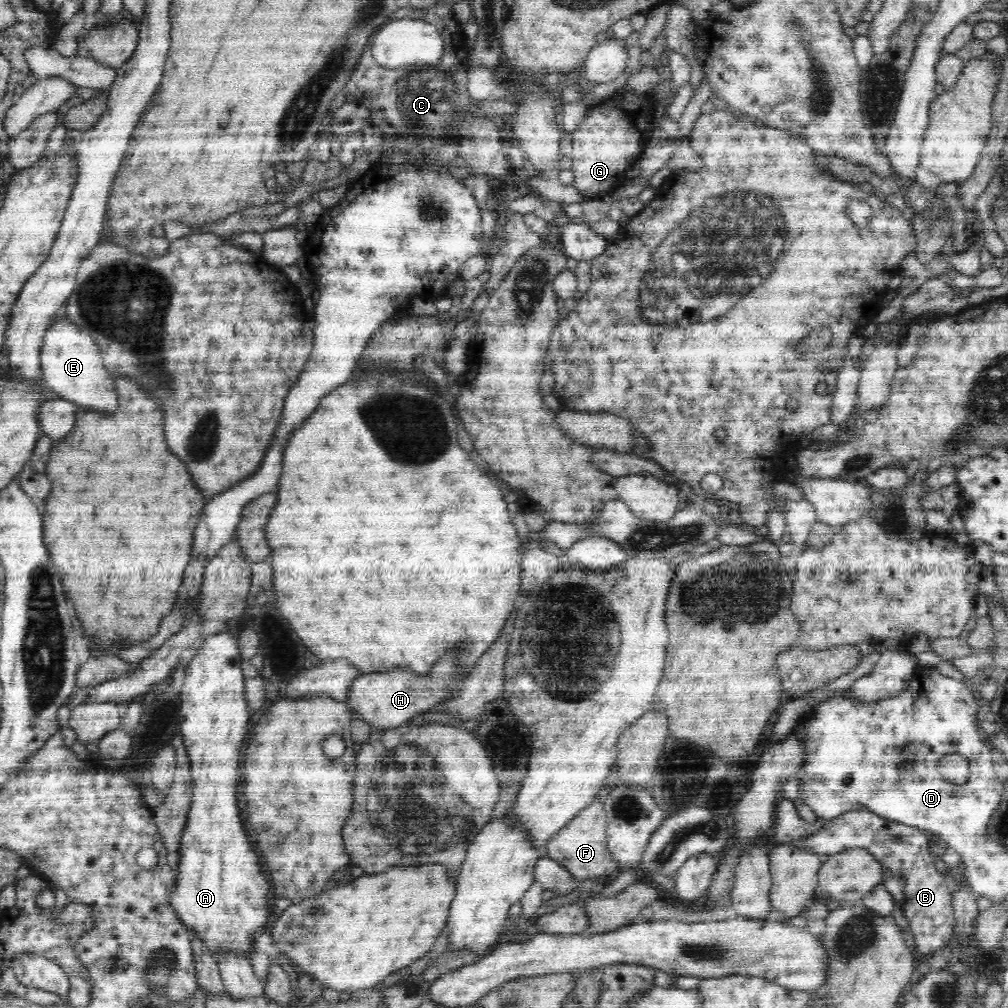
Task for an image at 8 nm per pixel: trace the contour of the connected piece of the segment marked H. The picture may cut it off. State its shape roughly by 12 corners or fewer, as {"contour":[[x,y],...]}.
{"contour":[[455,648],[427,676],[361,675],[350,713],[372,730],[396,729],[452,700],[468,680]]}

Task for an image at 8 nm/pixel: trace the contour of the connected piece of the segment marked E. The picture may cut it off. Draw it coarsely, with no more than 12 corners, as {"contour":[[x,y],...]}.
{"contour":[[46,329],[41,379],[62,399],[114,412],[115,381],[89,331]]}

